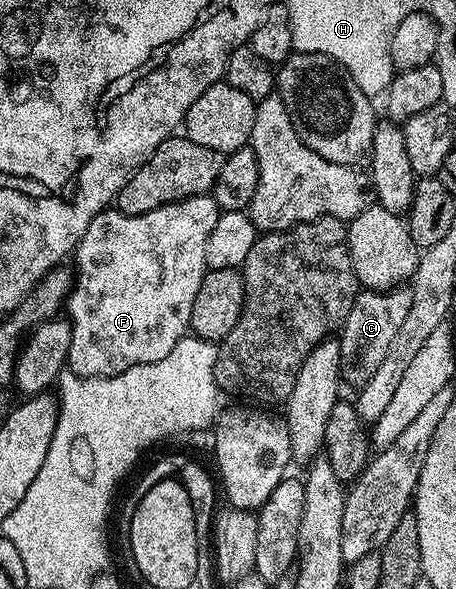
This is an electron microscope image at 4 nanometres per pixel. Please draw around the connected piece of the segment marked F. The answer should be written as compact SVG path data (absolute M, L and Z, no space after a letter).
M212 196L188 197L182 201L176 201L170 205L159 207L155 211L147 211L143 215L127 215L116 207L103 209L95 219L91 219L91 227L83 235L83 239L77 245L75 258L75 284L67 302L67 320L71 327L71 351L67 362L68 372L80 377L114 377L123 371L127 371L136 365L155 363L164 359L173 348L190 332L189 320L191 319L191 307L195 307L195 295L199 295L199 283L203 283L207 266L205 264L205 248L211 231L215 231L215 223L219 216L217 205Z

